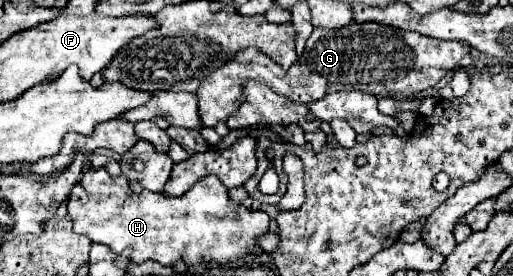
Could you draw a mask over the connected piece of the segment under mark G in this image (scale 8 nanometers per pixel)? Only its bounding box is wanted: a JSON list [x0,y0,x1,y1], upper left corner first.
[197,22,471,126]

